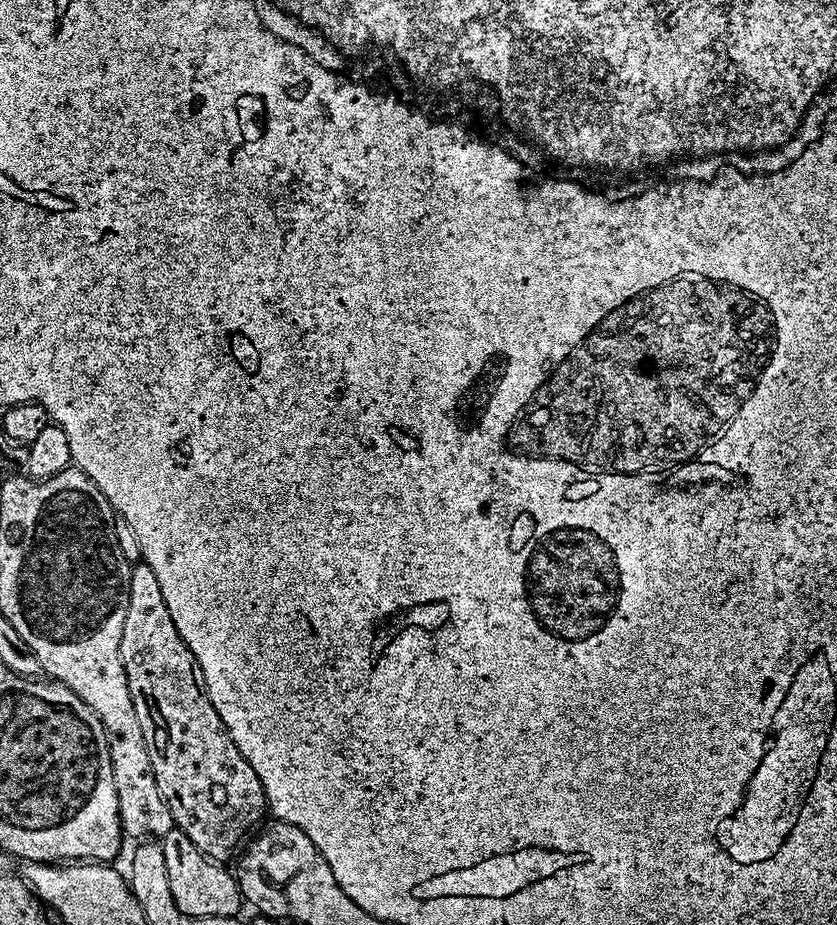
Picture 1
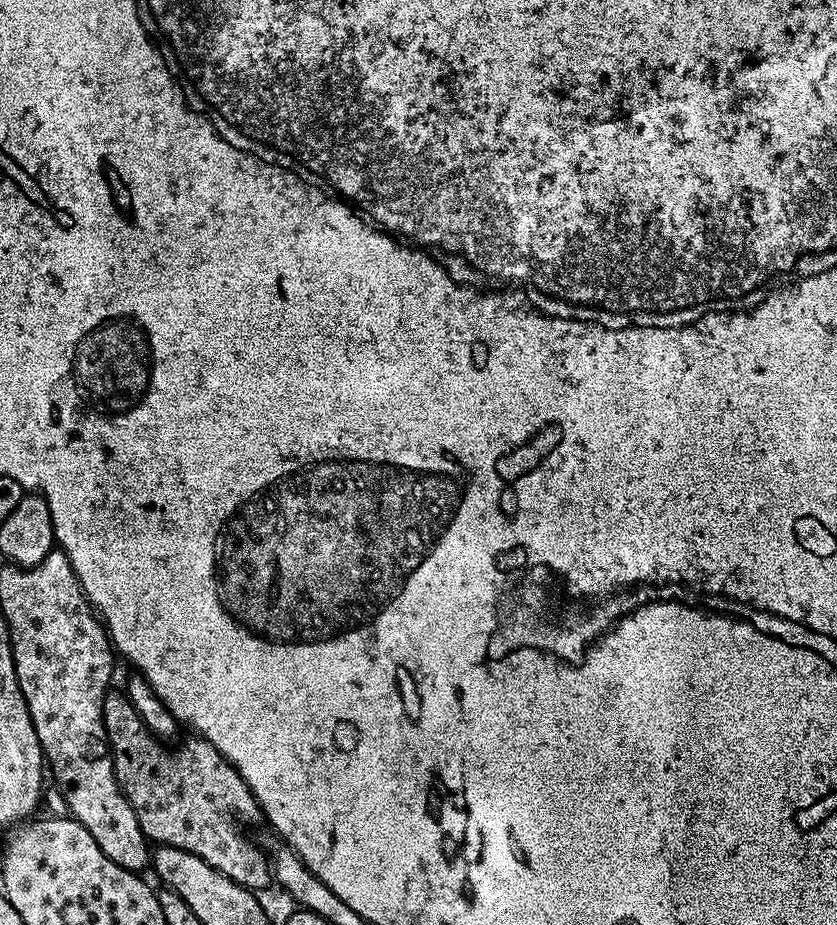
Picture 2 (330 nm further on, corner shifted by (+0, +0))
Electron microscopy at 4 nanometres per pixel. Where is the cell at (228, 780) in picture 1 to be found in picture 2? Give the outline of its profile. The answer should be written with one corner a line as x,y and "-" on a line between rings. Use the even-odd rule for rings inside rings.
109,690
104,694
104,725
114,774
122,794
138,814
138,826
142,826
144,835
153,845
174,846
202,858
202,862
214,866
214,870
226,874
226,878
238,882
243,888
261,890
268,883
271,885
274,877
269,853
263,852
250,837
244,836
244,824
252,824
256,819
259,821
262,813
260,803
240,771
199,734
189,735
189,740
181,748
159,744
136,708
139,707
123,691

